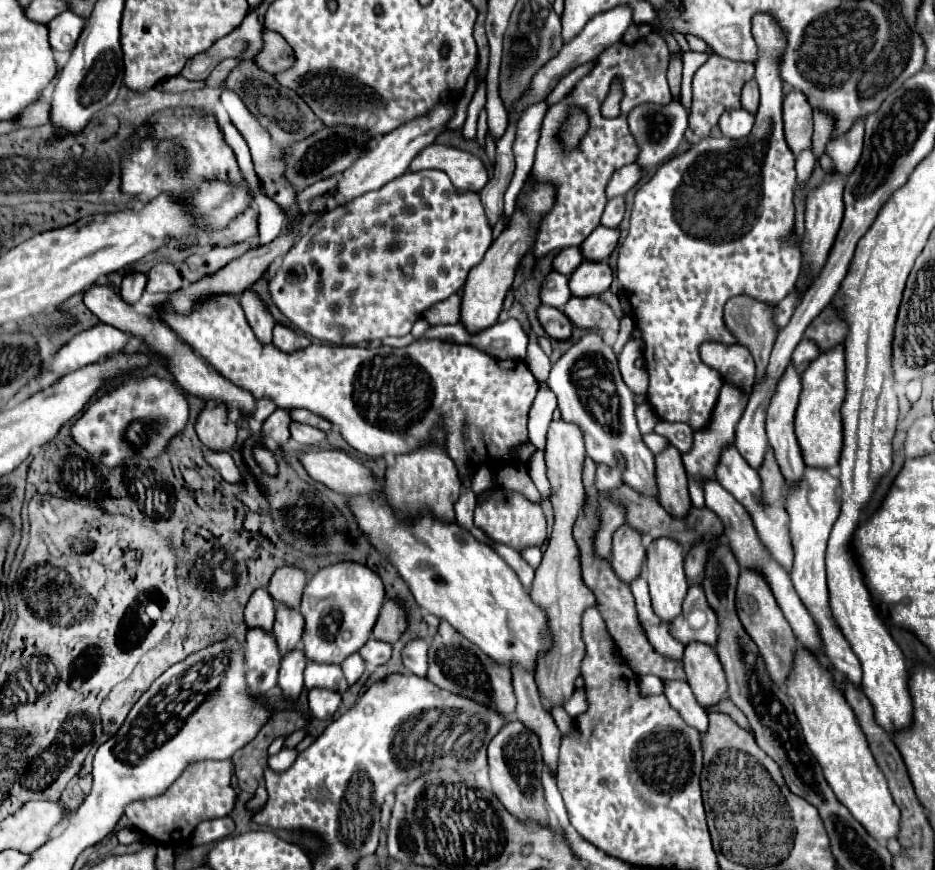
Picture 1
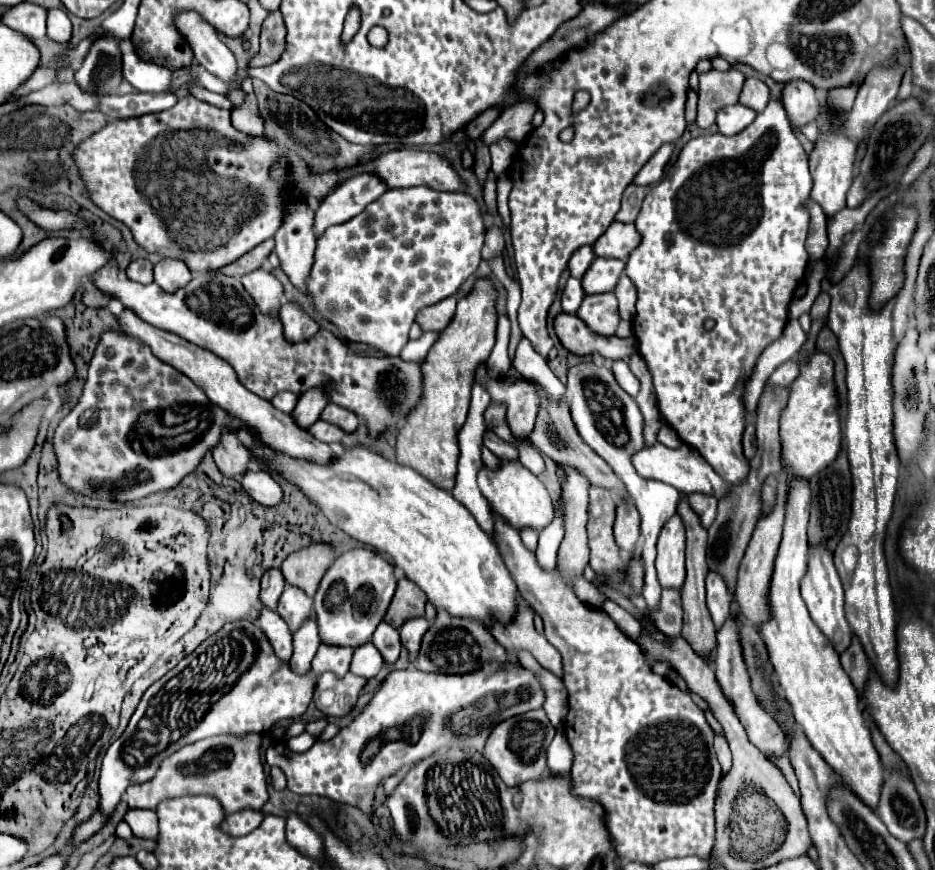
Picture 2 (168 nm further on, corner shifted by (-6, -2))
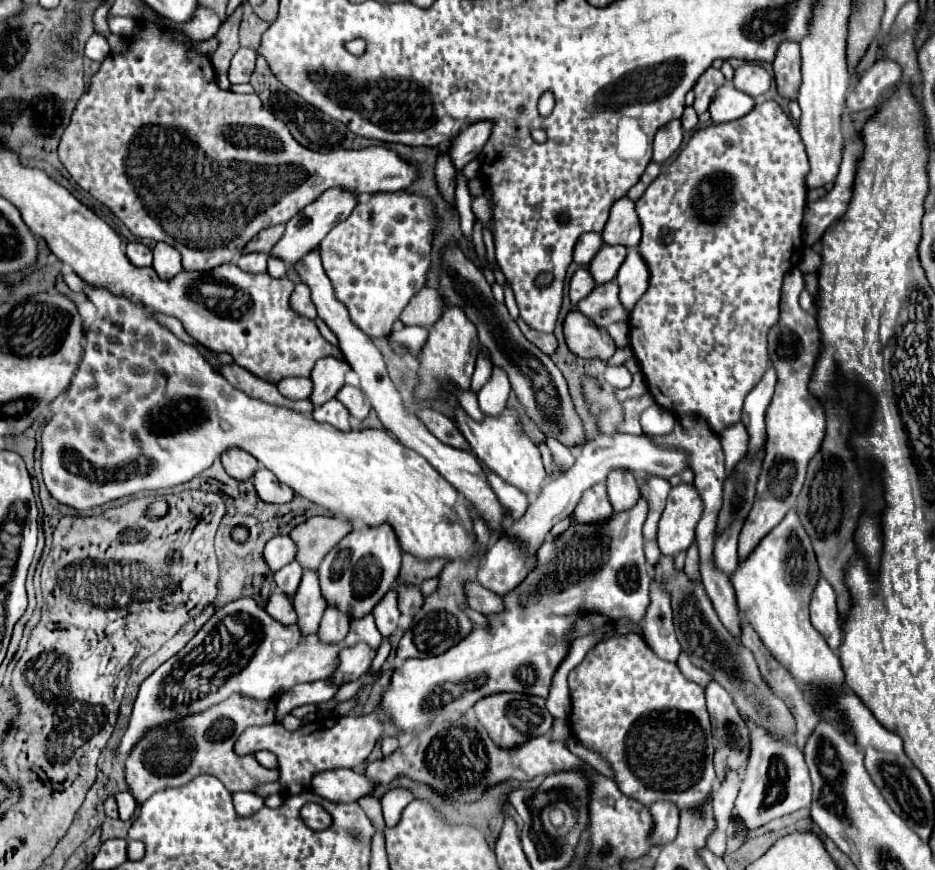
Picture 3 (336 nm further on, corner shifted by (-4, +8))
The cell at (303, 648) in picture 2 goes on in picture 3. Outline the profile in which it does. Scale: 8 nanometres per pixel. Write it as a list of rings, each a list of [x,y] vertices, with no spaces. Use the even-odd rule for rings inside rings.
[[[304,569],[300,587],[294,595],[294,607],[298,611],[298,625],[302,627],[304,635],[318,631],[318,623],[322,619],[326,605],[328,603],[320,591],[318,573],[312,569]]]

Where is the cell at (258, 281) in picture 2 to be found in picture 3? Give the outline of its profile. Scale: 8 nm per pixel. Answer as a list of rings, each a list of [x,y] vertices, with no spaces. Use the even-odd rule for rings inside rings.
[[[246,253],[246,255],[240,255],[238,267],[242,271],[250,271],[250,273],[264,273],[266,261],[268,261],[266,253]]]

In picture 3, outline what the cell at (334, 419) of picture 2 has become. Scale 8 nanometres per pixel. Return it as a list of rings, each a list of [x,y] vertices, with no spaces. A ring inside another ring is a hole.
[[[344,385],[344,387],[338,391],[336,399],[342,401],[356,419],[366,419],[366,415],[370,413],[370,407],[364,403],[364,393],[362,393],[360,387]]]

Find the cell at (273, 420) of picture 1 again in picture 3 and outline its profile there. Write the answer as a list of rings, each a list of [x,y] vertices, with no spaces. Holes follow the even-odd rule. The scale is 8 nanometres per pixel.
[[[322,357],[318,359],[314,371],[312,371],[312,381],[314,381],[314,393],[310,395],[310,401],[320,407],[328,399],[336,395],[336,391],[342,389],[344,377],[350,371],[350,365],[344,359],[338,357]]]

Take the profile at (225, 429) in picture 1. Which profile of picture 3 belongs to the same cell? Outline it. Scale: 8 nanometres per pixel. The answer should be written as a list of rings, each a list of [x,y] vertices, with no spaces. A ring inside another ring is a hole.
[[[230,449],[222,455],[222,465],[226,469],[226,473],[238,481],[248,481],[254,477],[254,473],[258,471],[260,463],[250,457],[250,453],[246,451],[238,451],[238,449]]]

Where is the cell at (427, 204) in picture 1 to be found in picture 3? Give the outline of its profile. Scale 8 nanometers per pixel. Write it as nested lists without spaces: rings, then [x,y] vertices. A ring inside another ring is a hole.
[[[374,193],[362,199],[350,217],[338,223],[320,243],[320,257],[326,275],[330,277],[338,299],[348,307],[350,319],[368,337],[388,337],[392,323],[398,319],[402,307],[418,293],[426,283],[426,271],[430,267],[430,243],[436,229],[432,217],[432,203],[420,195],[396,193]]]

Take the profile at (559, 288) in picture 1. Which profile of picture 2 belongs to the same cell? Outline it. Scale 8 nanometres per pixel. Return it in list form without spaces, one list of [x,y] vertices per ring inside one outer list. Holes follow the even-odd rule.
[[[570,277],[570,279],[566,281],[564,293],[562,293],[562,311],[564,311],[564,313],[576,313],[576,309],[580,307],[582,297],[584,297],[584,291],[582,291],[580,281]]]

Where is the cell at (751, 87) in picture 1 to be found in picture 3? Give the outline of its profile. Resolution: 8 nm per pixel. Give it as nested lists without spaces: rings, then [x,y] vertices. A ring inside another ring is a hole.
[[[742,63],[736,71],[734,71],[734,87],[748,93],[750,97],[760,97],[768,91],[770,87],[770,75],[768,71],[760,65],[760,63]]]

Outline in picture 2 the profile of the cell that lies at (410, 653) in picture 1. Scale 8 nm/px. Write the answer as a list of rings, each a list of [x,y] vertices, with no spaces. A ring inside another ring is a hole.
[[[416,617],[416,619],[412,619],[412,621],[406,621],[404,627],[400,629],[402,645],[408,649],[412,661],[418,657],[420,643],[422,643],[422,637],[424,637],[426,631],[428,631],[428,623],[426,623],[424,617]]]

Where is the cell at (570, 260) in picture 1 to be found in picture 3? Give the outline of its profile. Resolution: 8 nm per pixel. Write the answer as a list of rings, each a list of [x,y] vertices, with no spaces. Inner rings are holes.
[[[586,233],[582,235],[582,239],[578,239],[576,247],[574,247],[574,261],[578,265],[588,265],[592,261],[592,257],[602,249],[602,235],[600,233]]]

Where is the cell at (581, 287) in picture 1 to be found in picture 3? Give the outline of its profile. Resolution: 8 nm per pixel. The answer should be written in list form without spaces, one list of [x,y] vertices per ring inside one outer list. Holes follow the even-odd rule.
[[[604,245],[602,251],[598,251],[598,255],[590,261],[588,269],[594,275],[596,283],[608,283],[612,279],[616,279],[616,273],[620,269],[620,265],[626,259],[626,247],[622,245]]]

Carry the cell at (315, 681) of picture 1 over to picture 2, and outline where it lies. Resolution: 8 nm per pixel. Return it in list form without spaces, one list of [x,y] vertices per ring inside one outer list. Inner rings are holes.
[[[322,643],[314,661],[312,661],[312,671],[316,675],[322,675],[322,673],[330,671],[336,677],[344,677],[350,671],[352,653],[354,653],[354,649],[336,649],[332,645]]]

